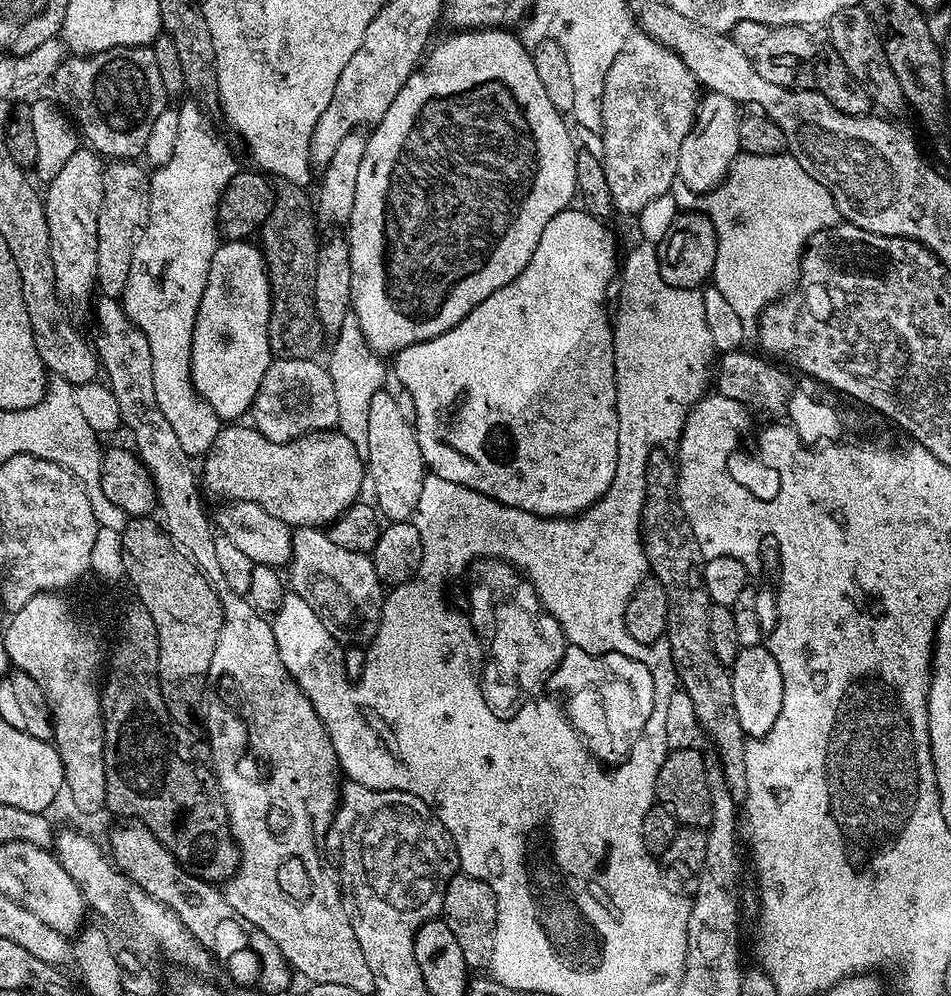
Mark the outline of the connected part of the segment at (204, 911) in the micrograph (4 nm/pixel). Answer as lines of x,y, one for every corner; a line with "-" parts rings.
139,822
117,824
120,825
109,834
107,844
116,867
143,892
150,894
150,898
165,904
205,952
213,954
216,951
216,932
220,932
220,924
224,924
224,920
232,920
232,924
244,924
246,918
242,918
238,910
226,902
223,891
215,883
188,871
174,858
174,854
170,854
170,850
166,850
166,846
162,846
162,842
158,842
158,838
154,838
148,827

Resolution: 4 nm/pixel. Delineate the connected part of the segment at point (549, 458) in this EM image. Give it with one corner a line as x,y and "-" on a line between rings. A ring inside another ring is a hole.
569,206
563,212
554,214
554,218
550,218
550,222
546,222
546,230
542,230
542,238
538,238
538,246
534,246
534,254
530,254
530,262
526,266
526,270
522,270
522,274
518,274
518,278
514,278
514,282
506,282
506,286
502,286
502,290
494,290
494,294
490,294
490,298
486,298
486,302
474,306
474,310
470,310
470,314
466,314
466,318
462,318
462,322
458,322
458,326
446,330
446,334
438,334
426,342
411,344
403,348
401,352
395,353
396,376
400,379
401,386
408,391
408,396
412,399
413,406
416,407
414,427
418,438
418,446
422,450
422,458
427,471
435,479
458,482
462,486
474,490
477,496
489,496
495,500
501,500
502,503
511,508
526,510
535,516
550,516
553,518
579,515
604,497
610,482
614,482
614,470
618,466
618,410
616,409
616,371
614,370
614,346
612,345
614,324
610,319
610,308
607,308
604,303
608,300
608,287
611,284
613,287
614,281
618,276
618,256
616,260
616,240
612,237
611,230
604,224
607,223
601,217
591,216
591,214
576,206

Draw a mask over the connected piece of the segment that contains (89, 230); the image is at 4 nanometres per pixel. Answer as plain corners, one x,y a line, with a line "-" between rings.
80,146
66,166
46,184
43,193
46,226
50,234
50,258
54,262
56,293
65,305
84,304
97,291
98,214
102,210
105,161
87,146

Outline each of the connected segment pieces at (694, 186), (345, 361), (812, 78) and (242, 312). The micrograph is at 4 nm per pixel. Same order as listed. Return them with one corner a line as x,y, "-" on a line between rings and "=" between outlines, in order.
705,91
701,95
696,121
690,134
686,134
686,142
682,142
682,150
678,150
679,183
695,193
709,192
727,178
733,162
742,152
738,142
739,117
740,108
736,101
726,98
726,94
=
349,316
343,322
335,336
337,338
332,346
329,360
326,360
326,367
338,397
337,429
354,443
358,454
366,458
369,454
367,435
369,434
370,402
374,394
381,391
385,385
383,384
384,368
381,362
383,359
366,342
360,323
354,316
=
738,22
730,33
734,46
750,58
750,66
774,82
774,86
791,88
802,92
819,92
842,114
867,116
874,105
864,85
846,70
846,62
838,58
831,43
823,35
815,36
815,31
798,26
766,26
762,22
=
251,239
247,240
224,240
219,245
210,262
210,274
206,278
206,286
202,294
202,302
198,306
198,318
194,322
194,334
190,338
190,370
192,371
192,385
206,403
214,410
214,414
220,416
221,421
236,422
249,415
252,403
256,401
258,386
262,386
262,378
266,378
266,370
273,362
273,354
270,350
268,335
268,319
272,309
272,295
270,294
270,282
268,281
268,267
264,264
264,253

